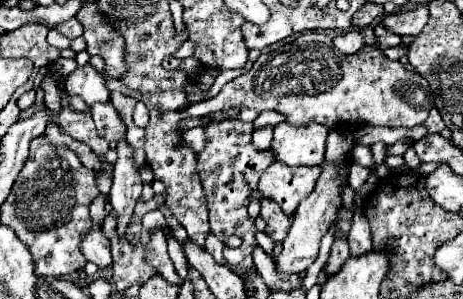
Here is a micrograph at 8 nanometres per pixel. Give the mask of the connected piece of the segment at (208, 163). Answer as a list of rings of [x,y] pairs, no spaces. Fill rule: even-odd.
[[[226,119],[220,123],[210,123],[206,127],[208,133],[208,145],[204,151],[198,153],[198,167],[200,167],[200,179],[206,191],[208,199],[208,211],[210,211],[210,229],[212,233],[224,243],[224,257],[228,263],[228,269],[244,279],[244,271],[250,269],[252,263],[252,247],[256,245],[256,227],[248,219],[248,193],[258,187],[258,179],[262,171],[274,163],[274,157],[270,157],[270,151],[256,151],[250,143],[254,127],[252,123],[240,123],[236,119]],[[232,235],[238,235],[242,239],[240,247],[230,247],[228,239]]]

